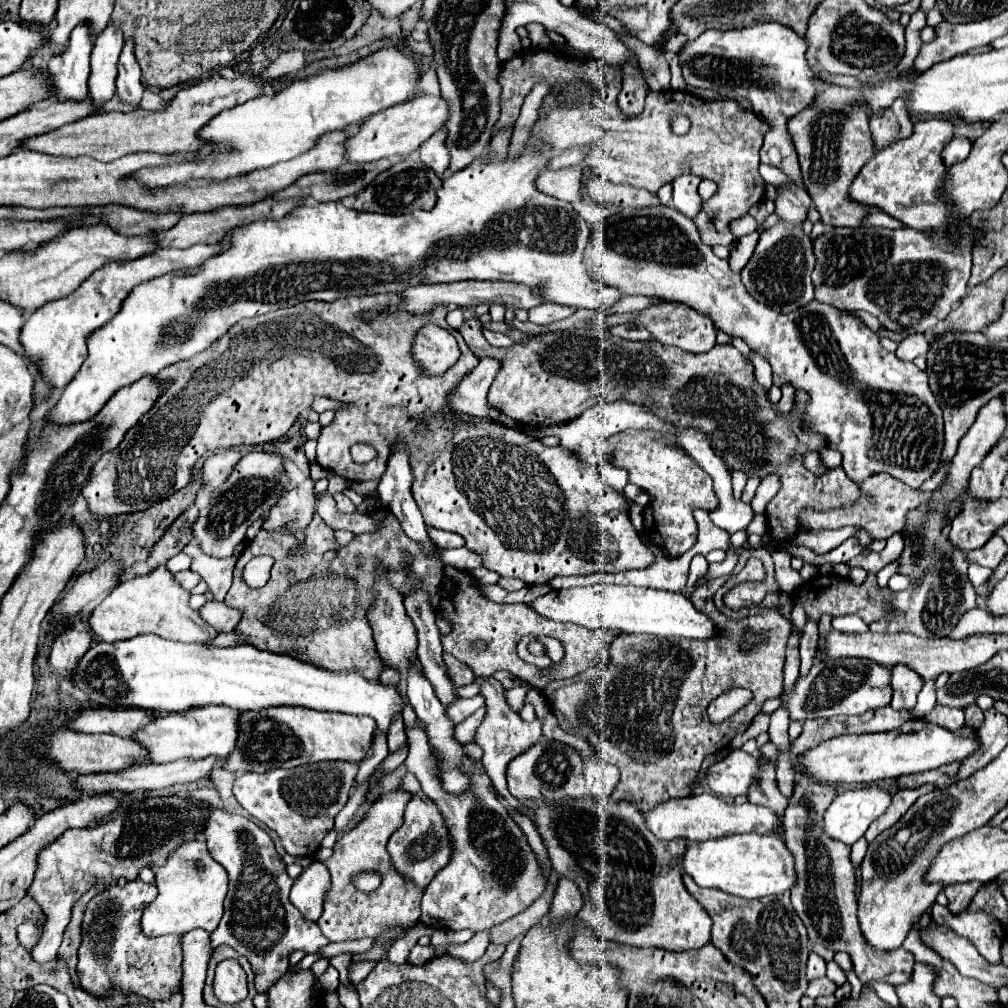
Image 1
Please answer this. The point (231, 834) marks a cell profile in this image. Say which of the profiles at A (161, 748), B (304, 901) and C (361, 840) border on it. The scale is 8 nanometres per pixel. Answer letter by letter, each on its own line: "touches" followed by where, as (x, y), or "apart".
A: apart
B: touches (297, 908)
C: touches (322, 932)

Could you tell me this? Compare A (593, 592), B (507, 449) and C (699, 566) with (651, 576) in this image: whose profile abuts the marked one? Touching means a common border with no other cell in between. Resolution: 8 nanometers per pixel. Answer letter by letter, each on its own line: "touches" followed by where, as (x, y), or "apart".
A: touches (641, 586)
B: touches (638, 568)
C: touches (687, 575)

